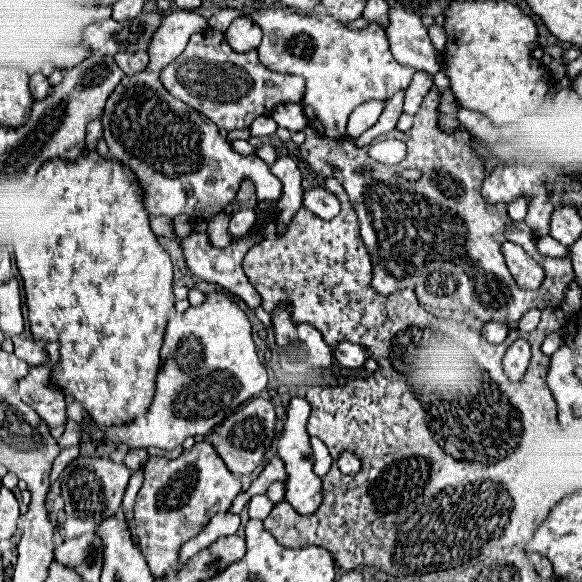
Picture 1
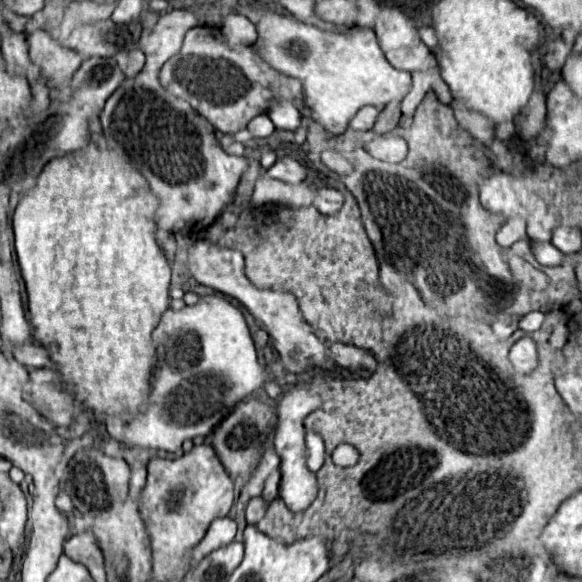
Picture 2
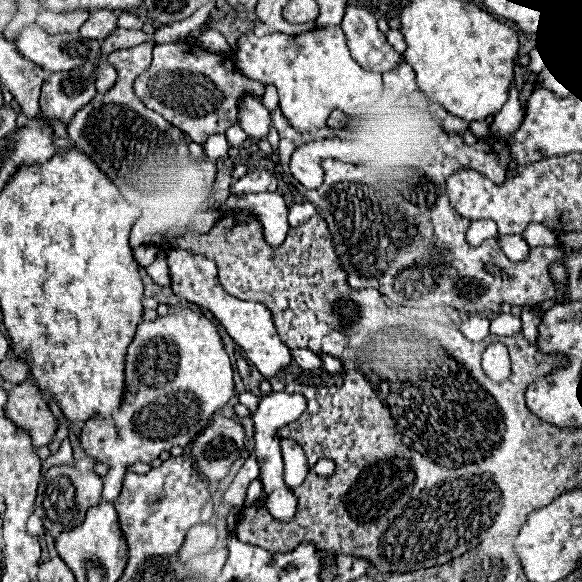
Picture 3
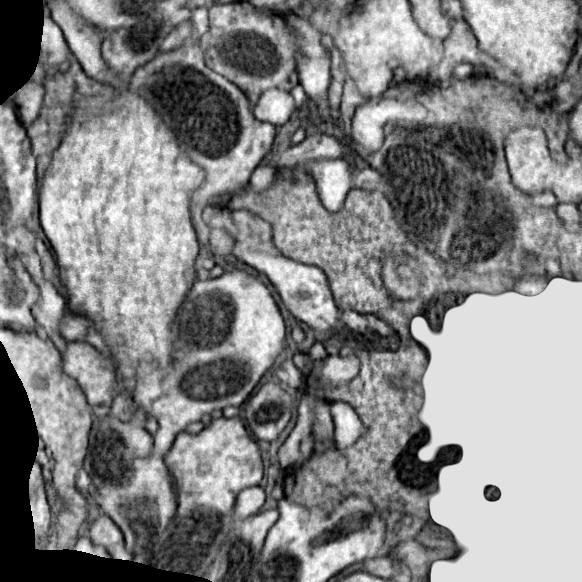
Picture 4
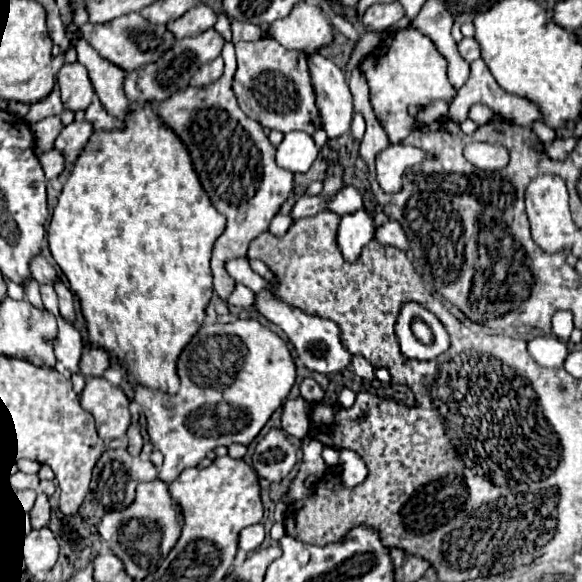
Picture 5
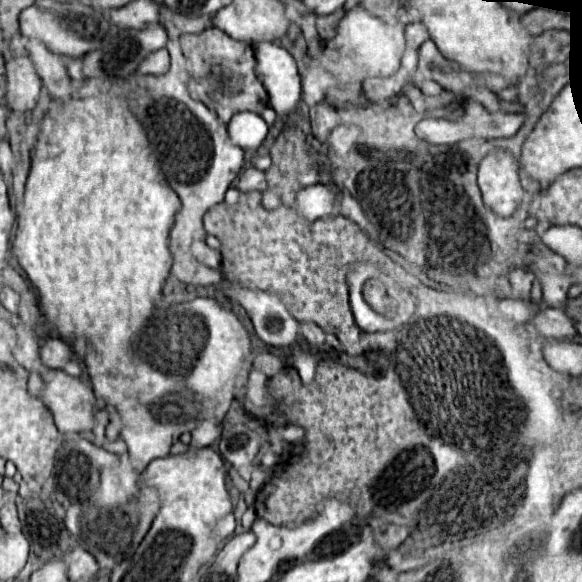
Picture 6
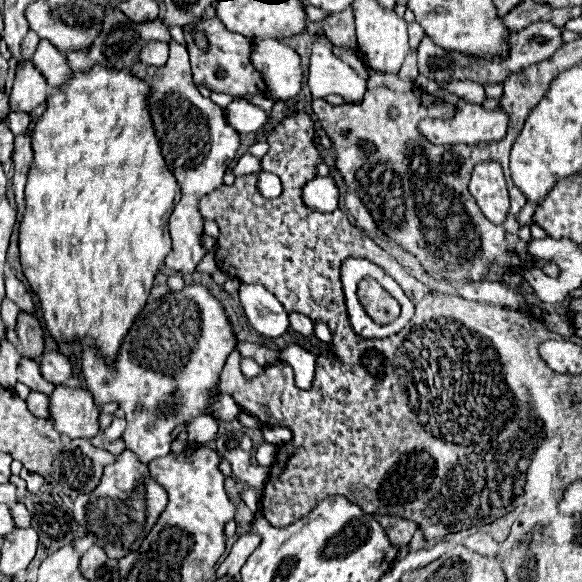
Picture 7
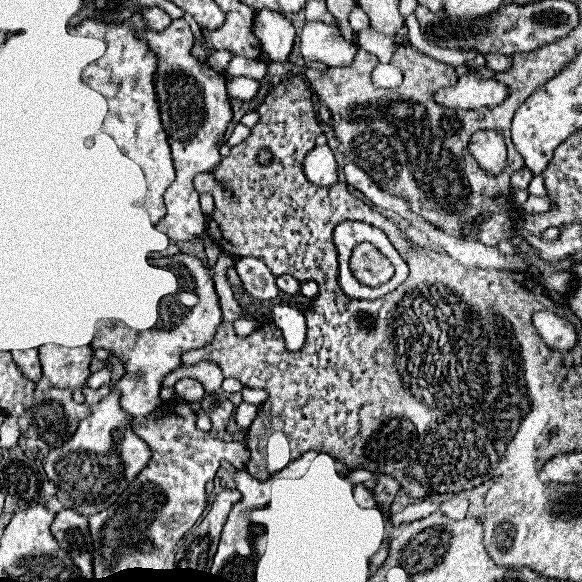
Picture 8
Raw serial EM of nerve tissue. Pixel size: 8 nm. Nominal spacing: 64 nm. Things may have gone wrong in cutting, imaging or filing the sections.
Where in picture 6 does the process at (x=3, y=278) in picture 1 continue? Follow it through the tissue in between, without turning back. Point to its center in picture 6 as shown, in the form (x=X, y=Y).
(x=10, y=299)

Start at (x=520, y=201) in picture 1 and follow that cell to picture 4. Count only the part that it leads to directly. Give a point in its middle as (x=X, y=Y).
(x=549, y=200)

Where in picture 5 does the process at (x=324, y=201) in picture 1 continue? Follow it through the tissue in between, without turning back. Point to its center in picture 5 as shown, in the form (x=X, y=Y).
(x=393, y=234)

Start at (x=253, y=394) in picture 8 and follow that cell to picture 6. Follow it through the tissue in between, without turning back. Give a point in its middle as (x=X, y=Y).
(x=290, y=434)

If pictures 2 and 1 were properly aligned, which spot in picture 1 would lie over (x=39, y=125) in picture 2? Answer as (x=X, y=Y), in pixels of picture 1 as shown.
(x=37, y=122)

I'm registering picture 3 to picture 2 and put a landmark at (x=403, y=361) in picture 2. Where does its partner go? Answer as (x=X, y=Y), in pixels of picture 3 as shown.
(x=373, y=367)

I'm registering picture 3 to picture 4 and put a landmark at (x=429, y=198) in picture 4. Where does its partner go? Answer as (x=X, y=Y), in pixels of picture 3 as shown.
(x=371, y=231)

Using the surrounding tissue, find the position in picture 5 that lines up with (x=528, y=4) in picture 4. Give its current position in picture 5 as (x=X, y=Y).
(x=547, y=47)

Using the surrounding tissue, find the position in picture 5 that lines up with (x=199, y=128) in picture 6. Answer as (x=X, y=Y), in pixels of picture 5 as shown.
(x=251, y=146)

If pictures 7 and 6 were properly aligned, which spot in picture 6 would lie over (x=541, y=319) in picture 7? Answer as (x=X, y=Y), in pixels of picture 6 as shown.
(x=546, y=316)

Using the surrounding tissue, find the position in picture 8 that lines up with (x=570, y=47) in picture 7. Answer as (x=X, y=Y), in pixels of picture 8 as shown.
(x=581, y=26)

